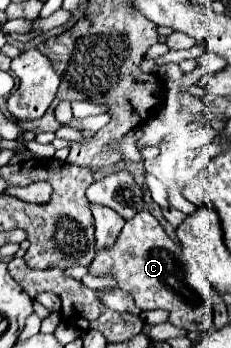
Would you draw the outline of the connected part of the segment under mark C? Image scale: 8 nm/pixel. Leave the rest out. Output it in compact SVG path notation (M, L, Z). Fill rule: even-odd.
M137 212L125 222L121 234L113 246L101 248L93 262L89 264L89 274L93 276L113 276L117 288L133 296L135 306L141 310L165 310L169 312L169 322L187 332L211 332L213 328L213 308L207 294L215 294L207 276L199 272L197 282L191 280L187 262L181 248L165 234L161 224L149 212Z

